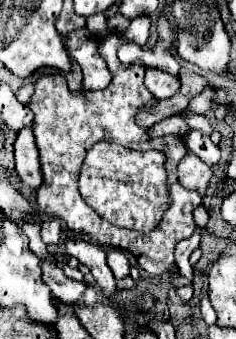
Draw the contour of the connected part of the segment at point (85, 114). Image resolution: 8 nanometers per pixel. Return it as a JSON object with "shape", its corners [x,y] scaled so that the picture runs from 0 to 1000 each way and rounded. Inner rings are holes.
{"shape":[[[581,50],[555,62],[555,80],[521,103],[462,103],[453,115],[419,121],[428,162],[462,192],[462,209],[479,221],[479,239],[436,268],[335,268],[301,274],[284,263],[284,239],[258,221],[182,221],[148,245],[148,280],[131,286],[123,322],[148,333],[148,369],[140,392],[157,410],[165,457],[174,457],[174,499],[191,540],[157,558],[157,605],[174,622],[258,646],[292,681],[352,687],[411,711],[419,723],[470,723],[496,735],[530,735],[581,758],[581,776],[606,799],[623,799],[640,817],[674,817],[682,805],[716,799],[742,776],[733,735],[758,711],[801,705],[826,681],[818,652],[818,617],[860,605],[860,581],[843,563],[784,558],[750,528],[750,487],[784,463],[792,434],[767,404],[665,404],[631,410],[623,381],[597,381],[572,363],[572,345],[606,310],[657,304],[648,280],[606,251],[606,192],[589,186],[581,204],[530,204],[496,174],[496,139],[521,121],[572,121],[581,133],[614,133],[631,109],[631,50]],[[411,416],[487,416],[521,434],[572,440],[572,445],[623,445],[623,440],[674,440],[708,457],[708,546],[725,569],[725,611],[699,622],[682,658],[665,676],[648,676],[631,693],[589,693],[572,678],[479,670],[462,652],[428,646],[335,575],[326,563],[326,516],[343,499],[343,475],[360,469],[360,445],[394,434]]]}

